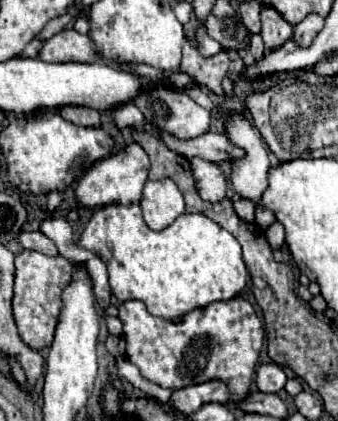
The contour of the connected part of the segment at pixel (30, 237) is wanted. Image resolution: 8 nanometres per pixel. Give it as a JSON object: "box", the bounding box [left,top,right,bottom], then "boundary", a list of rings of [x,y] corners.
{"box":[17,232,59,256],"boundary":[[[19,232],[17,240],[27,250],[37,250],[37,252],[43,252],[47,256],[59,256],[59,250],[55,248],[55,242],[49,240],[41,232]]]}

